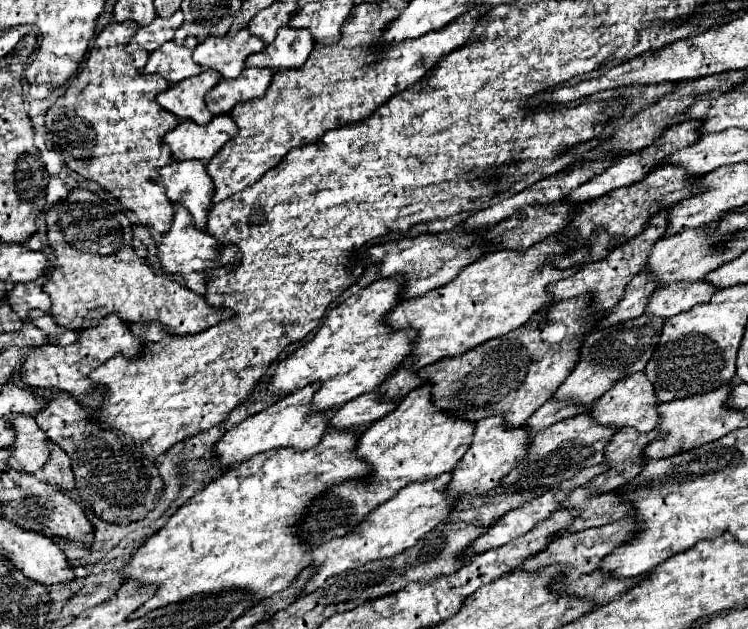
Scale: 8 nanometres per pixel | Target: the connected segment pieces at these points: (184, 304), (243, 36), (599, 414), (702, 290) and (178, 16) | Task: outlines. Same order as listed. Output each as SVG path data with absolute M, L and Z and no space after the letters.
M61 231L47 235L47 243L55 253L55 263L49 279L45 281L45 293L51 297L51 315L55 323L65 329L93 327L105 315L117 313L123 321L159 321L175 335L193 335L227 317L227 313L223 315L223 309L219 311L209 307L201 295L173 281L169 273L155 273L145 259L141 259L135 249L129 247L129 243L125 243L121 251L113 251L113 255L77 251L73 243L65 243L65 239L61 239Z
M241 29L235 37L209 37L201 41L193 51L193 61L219 71L225 79L235 79L245 69L245 57L263 47L265 43L259 37Z
M633 373L625 379L621 379L615 387L611 387L609 391L605 391L605 395L601 395L601 399L597 399L591 407L591 419L597 421L603 427L631 427L635 431L641 433L649 433L655 425L657 425L657 397L655 397L655 389L653 385L647 381L645 373Z
M695 281L695 283L675 283L673 287L661 287L657 289L647 303L645 315L649 317L673 317L677 313L689 311L697 303L705 303L711 299L711 295L717 289L711 287L705 281Z
M177 11L173 13L169 19L163 19L163 17L155 17L153 23L141 27L133 39L129 41L129 45L125 47L129 53L133 51L139 51L139 49L145 49L145 51L155 51L157 47L161 47L165 41L171 41L177 27L183 23L183 11Z

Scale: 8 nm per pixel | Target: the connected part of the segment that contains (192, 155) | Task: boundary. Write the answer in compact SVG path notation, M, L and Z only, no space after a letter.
M215 115L207 125L181 121L173 131L165 135L165 143L177 161L201 159L209 161L229 139L233 139L237 127L229 115Z

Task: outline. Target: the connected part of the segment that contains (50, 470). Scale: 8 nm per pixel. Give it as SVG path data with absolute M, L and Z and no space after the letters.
M49 441L49 451L51 451L51 455L49 455L49 459L45 463L45 469L43 469L45 475L53 483L61 485L63 489L73 489L75 481L73 481L73 471L71 471L71 465L69 465L67 453L53 441Z

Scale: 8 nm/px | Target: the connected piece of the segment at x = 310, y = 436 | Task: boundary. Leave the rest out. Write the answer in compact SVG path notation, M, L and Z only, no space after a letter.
M315 385L297 389L293 393L289 393L287 397L283 397L281 401L269 405L267 409L247 417L245 421L241 421L239 425L235 425L233 429L225 431L225 435L213 445L213 465L219 465L221 471L229 471L235 465L243 463L245 459L269 451L269 449L281 449L281 447L289 447L293 451L305 451L309 447L315 447L321 437L327 431L327 417L325 415L313 415L307 417L309 409L311 409L311 397L317 391Z

